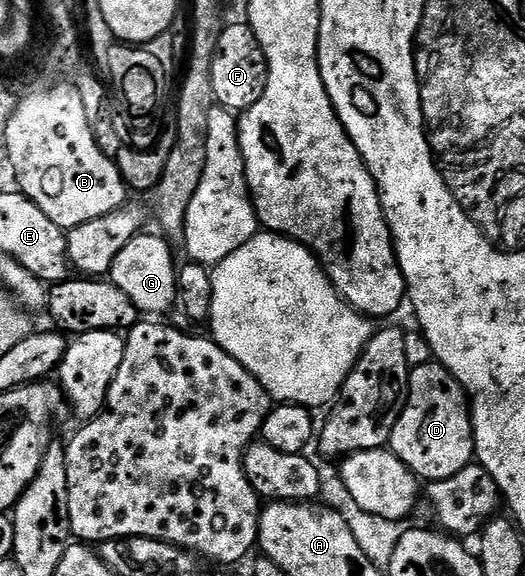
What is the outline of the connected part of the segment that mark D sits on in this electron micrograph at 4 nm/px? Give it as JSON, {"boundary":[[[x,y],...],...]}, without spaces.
{"boundary":[[[433,360],[411,367],[408,399],[398,416],[398,424],[394,424],[390,449],[425,483],[446,480],[473,461],[476,441],[472,435],[469,395],[465,394],[460,381],[439,362]]]}

